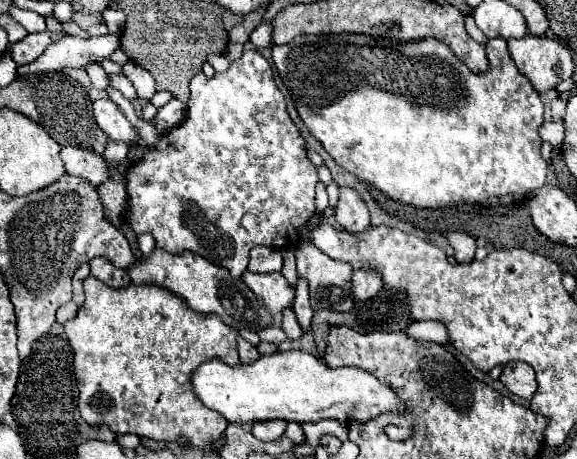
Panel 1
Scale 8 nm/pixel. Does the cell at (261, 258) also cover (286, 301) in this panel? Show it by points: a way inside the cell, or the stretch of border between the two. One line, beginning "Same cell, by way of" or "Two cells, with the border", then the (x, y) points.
Two cells, with the border (248, 270), (252, 273), (257, 274), (270, 274), (275, 272), (281, 272)

